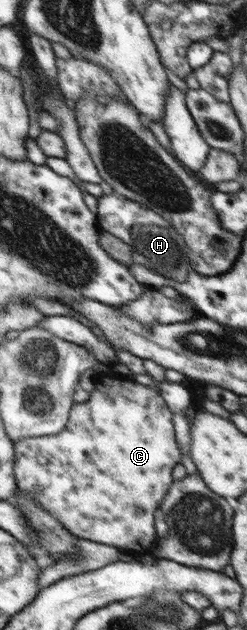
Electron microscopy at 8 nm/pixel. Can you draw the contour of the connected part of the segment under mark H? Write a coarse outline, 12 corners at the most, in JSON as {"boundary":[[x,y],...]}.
{"boundary":[[98,198],[101,231],[132,246],[135,264],[177,283],[191,271],[187,245],[157,211]]}

